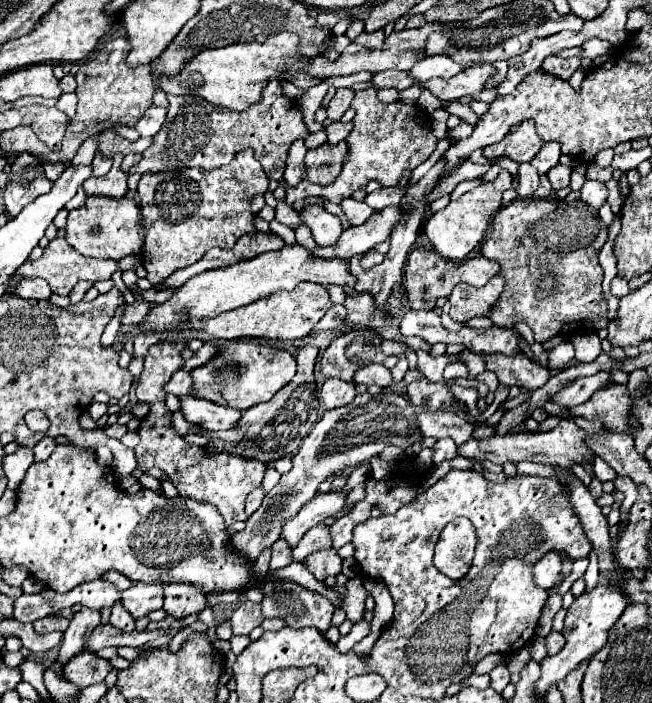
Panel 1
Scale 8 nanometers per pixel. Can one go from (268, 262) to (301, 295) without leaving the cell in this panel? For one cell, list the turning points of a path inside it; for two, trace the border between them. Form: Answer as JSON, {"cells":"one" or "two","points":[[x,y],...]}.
{"cells":"two","points":[[238,309],[253,303],[253,301],[257,301],[257,299],[268,297],[282,290],[292,291],[303,281],[316,283],[318,286],[326,288]]}

